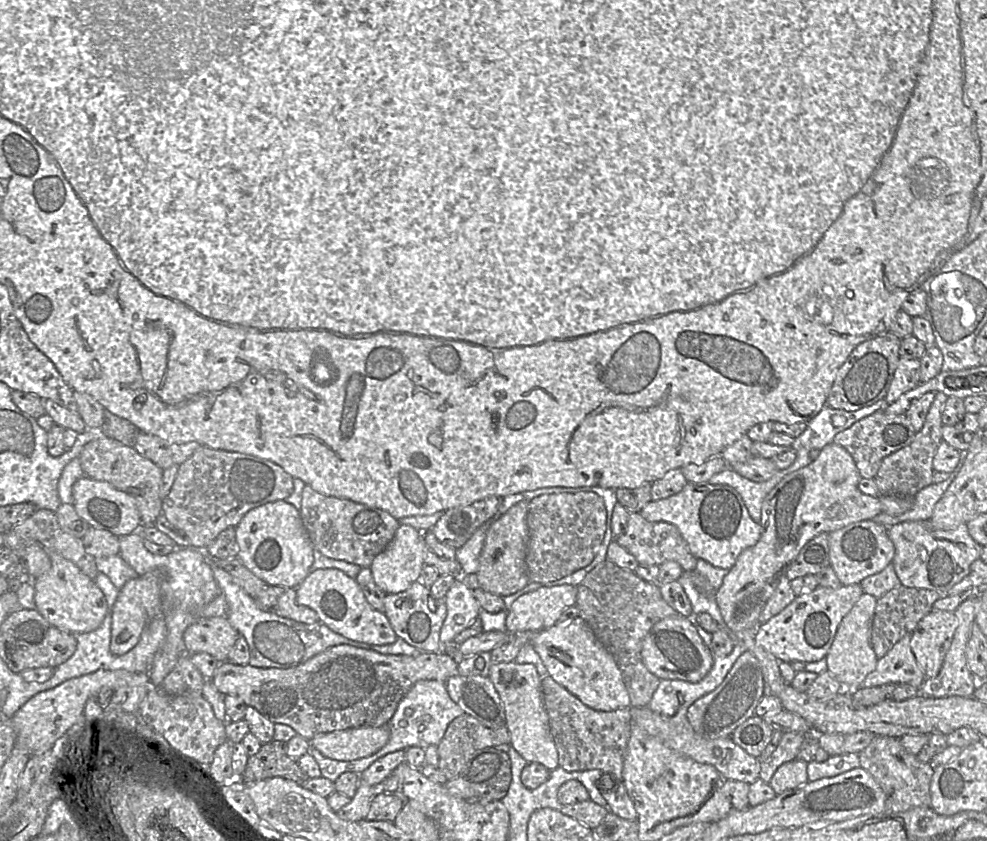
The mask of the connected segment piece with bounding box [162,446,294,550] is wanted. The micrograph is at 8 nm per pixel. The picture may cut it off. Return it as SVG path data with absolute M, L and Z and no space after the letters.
M202 446L180 464L169 494L162 499L162 514L184 532L188 547L205 550L223 530L236 527L249 510L286 499L293 492L293 479L268 459Z

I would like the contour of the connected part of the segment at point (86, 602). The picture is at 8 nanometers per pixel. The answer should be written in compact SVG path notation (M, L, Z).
M48 552L51 568L32 580L35 609L53 626L72 634L88 633L99 628L110 608L103 591L94 579L55 552Z

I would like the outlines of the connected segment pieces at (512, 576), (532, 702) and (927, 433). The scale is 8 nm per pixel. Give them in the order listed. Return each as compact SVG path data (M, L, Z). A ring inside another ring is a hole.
M527 500L515 504L496 520L486 532L476 572L479 584L485 591L504 597L516 593L530 583L525 562L528 543L526 521L528 505L529 501Z
M514 662L492 663L489 669L488 678L493 683L503 703L505 711L505 727L510 735L510 745L527 762L544 765L550 771L559 768L558 753L550 732L549 718L544 707L541 678L533 664L519 664Z
M935 392L934 401L928 411L923 427L916 432L914 440L888 456L886 456L873 478L879 496L910 496L914 497L920 490L933 483L933 458L942 442L941 413L948 396L943 392Z

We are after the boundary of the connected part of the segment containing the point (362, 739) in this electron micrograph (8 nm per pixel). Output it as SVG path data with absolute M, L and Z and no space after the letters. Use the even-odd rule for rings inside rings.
M387 725L363 726L316 735L311 746L324 756L339 761L351 761L376 753L390 737Z

